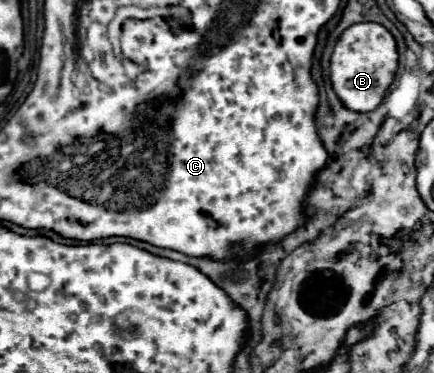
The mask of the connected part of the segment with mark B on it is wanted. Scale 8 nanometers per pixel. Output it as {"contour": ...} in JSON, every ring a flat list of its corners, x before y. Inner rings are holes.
{"contour":[[358,23,338,39,330,59,330,79,344,107,352,111,374,111,386,97,398,71,398,49,392,33,380,23]]}

